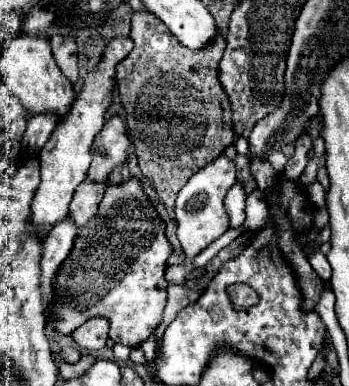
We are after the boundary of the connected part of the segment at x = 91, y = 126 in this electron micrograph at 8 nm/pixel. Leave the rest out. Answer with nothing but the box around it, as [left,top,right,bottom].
[32,37,132,237]

